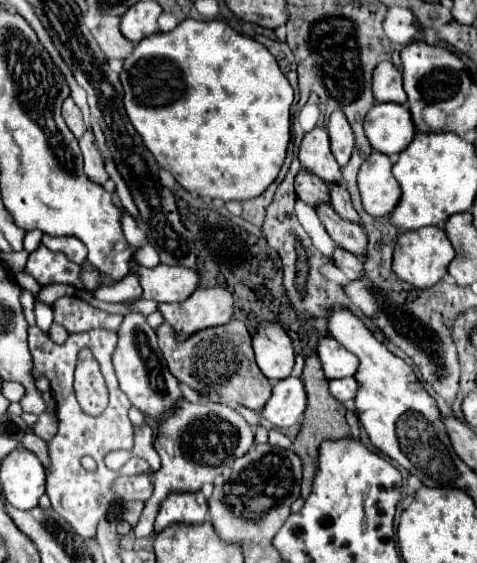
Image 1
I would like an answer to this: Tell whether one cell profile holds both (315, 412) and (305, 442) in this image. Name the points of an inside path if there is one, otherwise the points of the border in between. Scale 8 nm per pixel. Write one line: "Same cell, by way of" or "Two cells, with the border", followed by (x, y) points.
Same cell, by way of (314, 427)

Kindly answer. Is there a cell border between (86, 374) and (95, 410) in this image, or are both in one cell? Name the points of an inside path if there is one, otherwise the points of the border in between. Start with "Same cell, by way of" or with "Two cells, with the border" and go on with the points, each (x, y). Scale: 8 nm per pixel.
Same cell, by way of (87, 408)

